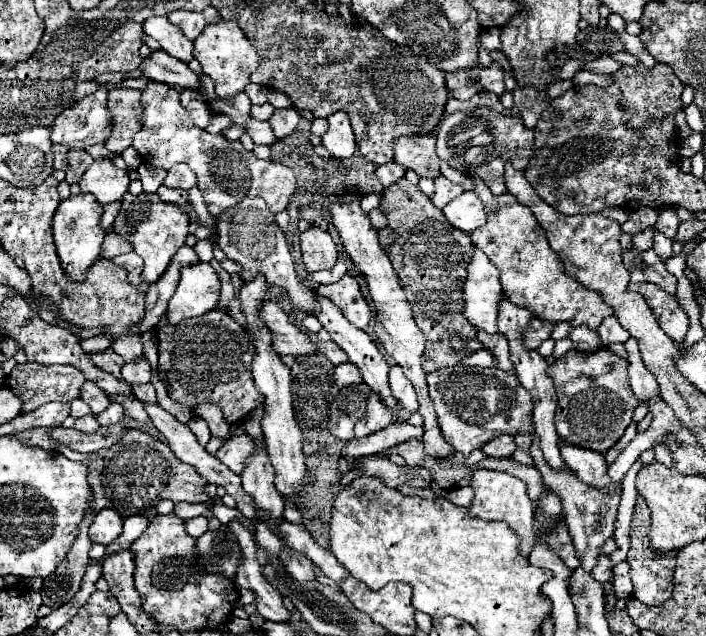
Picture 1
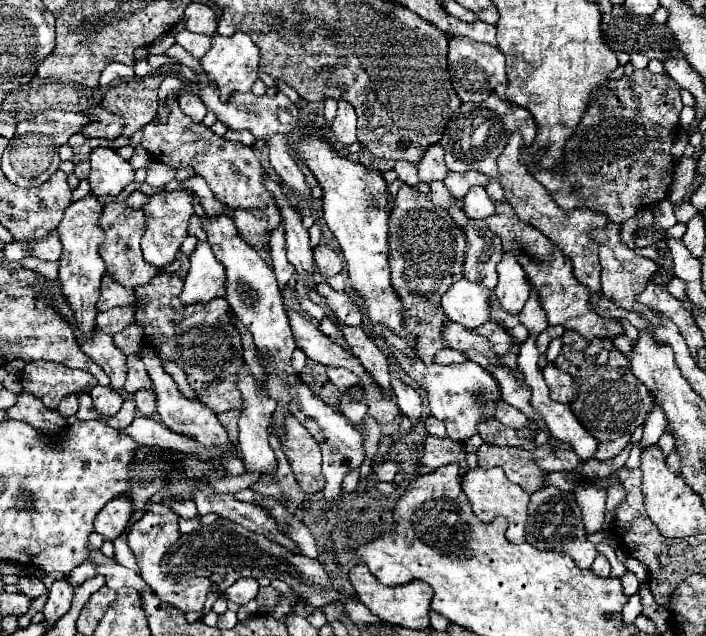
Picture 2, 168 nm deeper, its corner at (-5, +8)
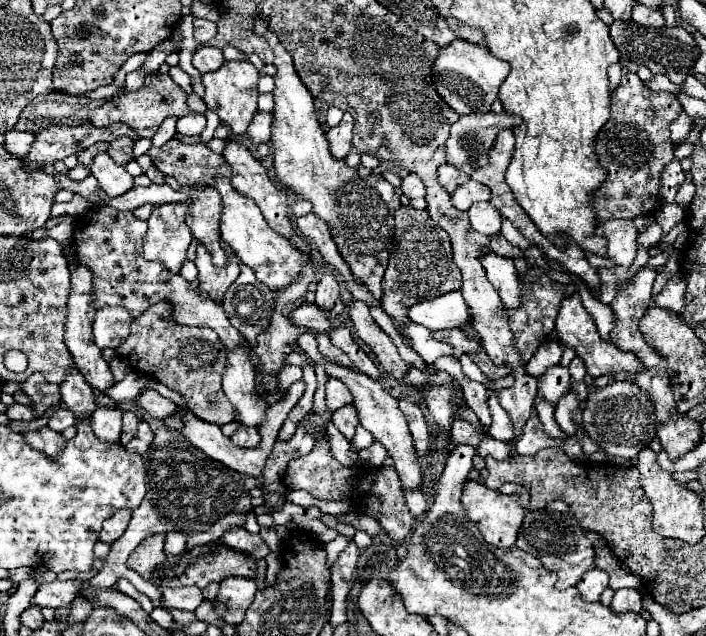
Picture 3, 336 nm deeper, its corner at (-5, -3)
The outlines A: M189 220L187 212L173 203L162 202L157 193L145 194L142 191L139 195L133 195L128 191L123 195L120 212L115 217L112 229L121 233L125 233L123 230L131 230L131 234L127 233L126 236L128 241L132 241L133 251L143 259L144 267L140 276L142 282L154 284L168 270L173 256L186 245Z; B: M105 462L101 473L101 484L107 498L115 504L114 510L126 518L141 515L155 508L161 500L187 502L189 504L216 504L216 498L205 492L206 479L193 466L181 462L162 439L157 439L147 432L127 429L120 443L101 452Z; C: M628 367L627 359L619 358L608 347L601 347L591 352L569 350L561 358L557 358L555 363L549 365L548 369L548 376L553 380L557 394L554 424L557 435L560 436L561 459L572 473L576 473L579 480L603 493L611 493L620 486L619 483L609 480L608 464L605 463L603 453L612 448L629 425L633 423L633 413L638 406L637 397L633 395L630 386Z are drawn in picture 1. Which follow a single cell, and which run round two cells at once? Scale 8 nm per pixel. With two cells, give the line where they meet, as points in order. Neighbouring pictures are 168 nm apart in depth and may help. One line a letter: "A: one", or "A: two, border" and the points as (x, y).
A: one
B: one
C: two, border (560, 439), (563, 438), (580, 447), (586, 447), (602, 453)

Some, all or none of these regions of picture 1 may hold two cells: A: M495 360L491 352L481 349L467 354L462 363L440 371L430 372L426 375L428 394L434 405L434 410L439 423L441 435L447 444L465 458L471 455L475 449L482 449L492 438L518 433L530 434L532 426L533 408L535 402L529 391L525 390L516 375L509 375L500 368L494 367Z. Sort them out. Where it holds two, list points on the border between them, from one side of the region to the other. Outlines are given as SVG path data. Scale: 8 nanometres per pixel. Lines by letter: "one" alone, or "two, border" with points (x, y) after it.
A: two, border (461, 363), (469, 366), (493, 367)

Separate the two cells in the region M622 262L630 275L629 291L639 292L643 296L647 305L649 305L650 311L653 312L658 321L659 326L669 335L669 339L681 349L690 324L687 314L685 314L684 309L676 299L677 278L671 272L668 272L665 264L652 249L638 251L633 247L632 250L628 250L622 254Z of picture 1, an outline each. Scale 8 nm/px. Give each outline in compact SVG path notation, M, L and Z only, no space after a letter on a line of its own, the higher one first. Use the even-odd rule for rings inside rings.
M635 247L622 254L622 262L629 271L630 282L656 284L669 295L677 296L677 278L668 272L655 251L638 251Z
M630 282L628 289L629 291L639 292L643 296L659 326L669 335L669 339L681 349L690 324L687 314L683 311L680 303L677 302L676 297L669 295L656 284L649 282Z

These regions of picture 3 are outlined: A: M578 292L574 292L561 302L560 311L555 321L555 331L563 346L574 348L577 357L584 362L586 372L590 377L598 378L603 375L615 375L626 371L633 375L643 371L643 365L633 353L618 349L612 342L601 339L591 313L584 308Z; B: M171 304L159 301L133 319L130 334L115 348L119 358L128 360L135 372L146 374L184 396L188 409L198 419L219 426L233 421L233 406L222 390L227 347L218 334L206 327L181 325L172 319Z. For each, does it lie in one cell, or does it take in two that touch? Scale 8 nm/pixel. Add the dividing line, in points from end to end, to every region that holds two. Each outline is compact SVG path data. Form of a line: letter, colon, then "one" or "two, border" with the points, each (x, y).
A: one
B: one

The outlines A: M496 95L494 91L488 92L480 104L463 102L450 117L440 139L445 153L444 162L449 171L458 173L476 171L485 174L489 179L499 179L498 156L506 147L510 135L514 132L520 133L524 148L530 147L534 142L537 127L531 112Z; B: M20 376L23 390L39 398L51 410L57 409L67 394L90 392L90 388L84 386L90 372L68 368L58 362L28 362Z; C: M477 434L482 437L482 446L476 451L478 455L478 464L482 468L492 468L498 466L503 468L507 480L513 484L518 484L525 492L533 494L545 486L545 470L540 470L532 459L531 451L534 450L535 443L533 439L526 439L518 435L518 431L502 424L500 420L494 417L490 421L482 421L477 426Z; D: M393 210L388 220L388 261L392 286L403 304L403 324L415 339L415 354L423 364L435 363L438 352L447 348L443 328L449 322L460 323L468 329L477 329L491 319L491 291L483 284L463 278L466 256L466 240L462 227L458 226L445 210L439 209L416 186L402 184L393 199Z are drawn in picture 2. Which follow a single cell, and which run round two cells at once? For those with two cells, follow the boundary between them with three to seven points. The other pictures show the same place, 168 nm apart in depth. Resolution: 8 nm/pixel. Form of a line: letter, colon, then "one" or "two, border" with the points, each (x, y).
A: one
B: one
C: two, border (483, 443), (524, 447), (530, 451)
D: two, border (462, 278), (458, 279), (441, 296), (439, 301), (442, 311), (450, 320)

